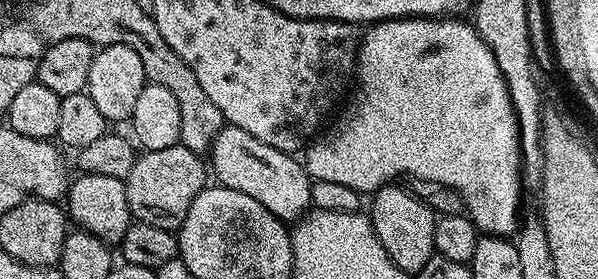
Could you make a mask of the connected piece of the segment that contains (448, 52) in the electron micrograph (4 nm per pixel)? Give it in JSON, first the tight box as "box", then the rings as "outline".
{"box":[305,16,525,236],"outline":[[[459,16],[386,18],[383,22],[368,25],[361,34],[359,57],[354,72],[357,82],[359,78],[359,91],[355,94],[355,102],[349,103],[343,111],[340,109],[338,111],[338,114],[340,113],[339,119],[331,127],[328,125],[306,147],[305,165],[307,173],[311,175],[316,183],[328,182],[331,186],[344,186],[347,190],[360,190],[363,194],[368,193],[367,195],[380,190],[382,186],[394,183],[399,180],[402,174],[408,174],[411,178],[420,178],[423,182],[431,182],[427,184],[432,187],[448,186],[461,196],[467,217],[474,222],[476,228],[484,235],[511,236],[518,231],[521,225],[519,201],[522,200],[523,194],[525,195],[523,171],[521,169],[521,151],[519,149],[519,121],[515,115],[515,109],[511,103],[505,80],[501,76],[501,68],[497,68],[497,60],[493,56],[493,52],[489,52],[485,40],[481,40],[481,36],[475,30],[474,25],[470,21],[462,22],[463,20]]]}

